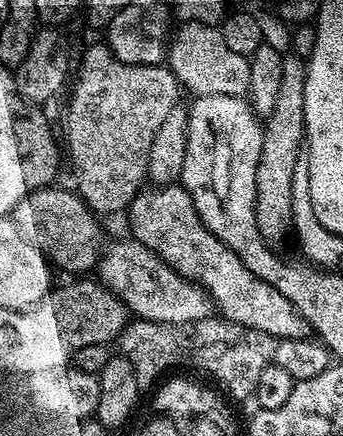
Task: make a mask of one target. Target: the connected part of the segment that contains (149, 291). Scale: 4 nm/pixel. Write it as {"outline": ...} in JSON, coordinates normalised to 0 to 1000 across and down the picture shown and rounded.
{"outline":[[[364,544],[341,557],[300,569],[286,594],[289,647],[329,667],[397,732],[434,732],[475,741],[528,741],[603,732],[621,720],[624,704],[606,674],[571,649],[536,640],[496,608],[466,592],[426,562],[399,548]]]}

